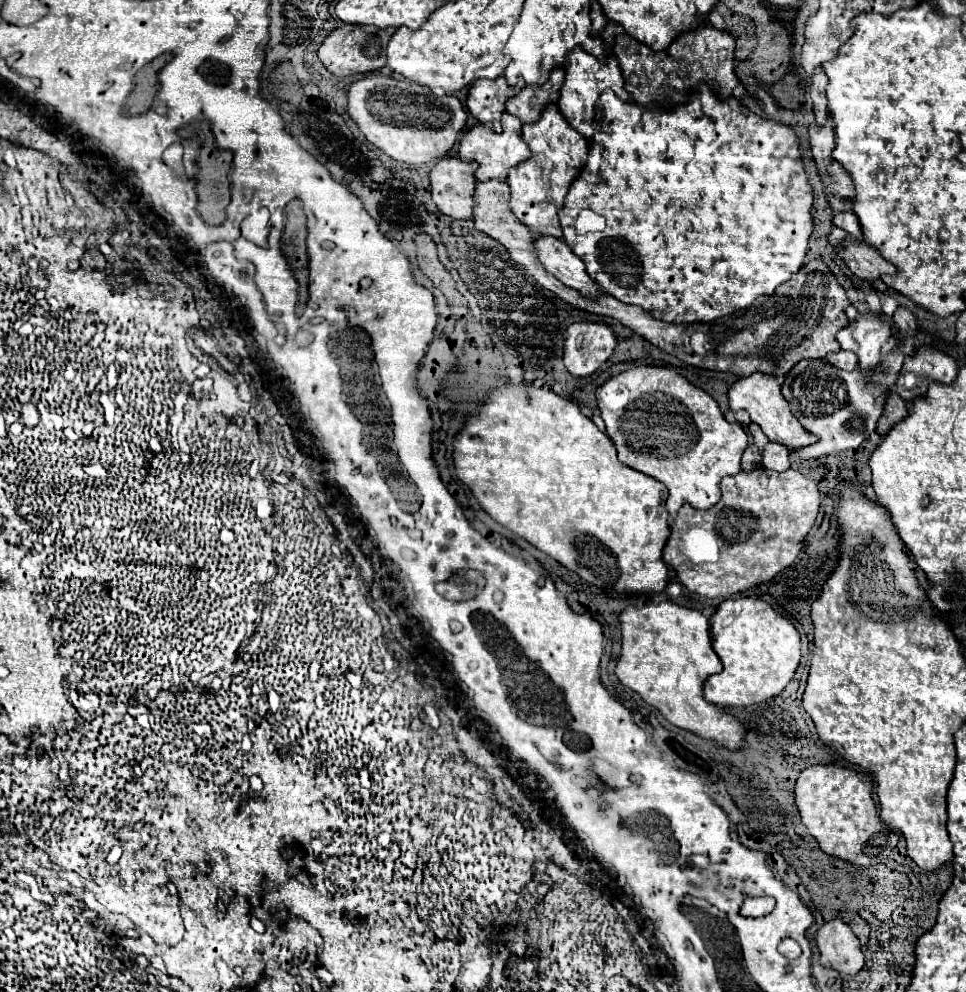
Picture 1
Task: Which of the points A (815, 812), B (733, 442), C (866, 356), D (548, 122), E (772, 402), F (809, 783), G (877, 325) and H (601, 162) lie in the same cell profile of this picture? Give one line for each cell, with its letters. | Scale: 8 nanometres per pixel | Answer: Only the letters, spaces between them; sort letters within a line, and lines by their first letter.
A F
B
C G
D
E
H

